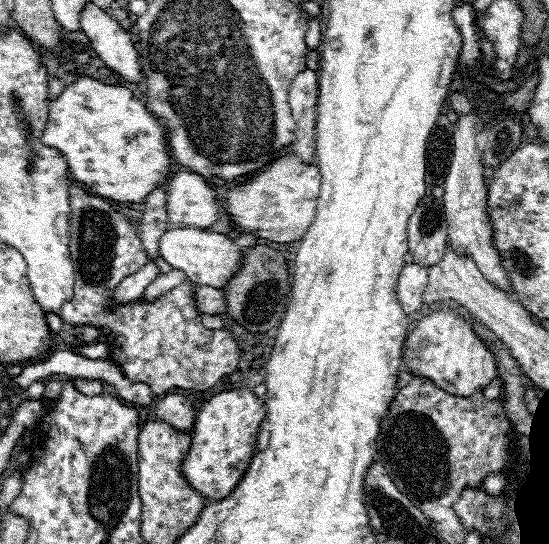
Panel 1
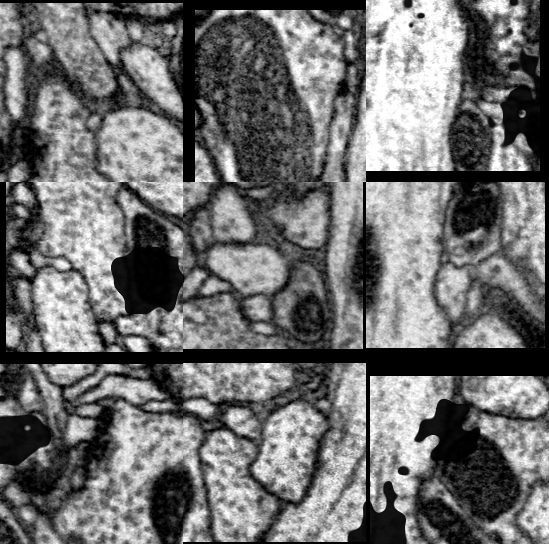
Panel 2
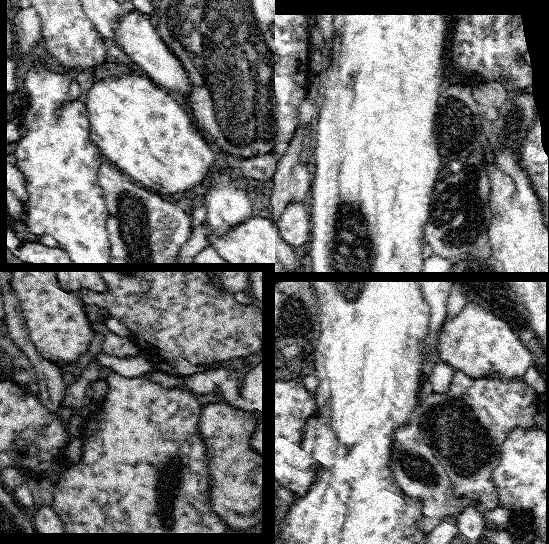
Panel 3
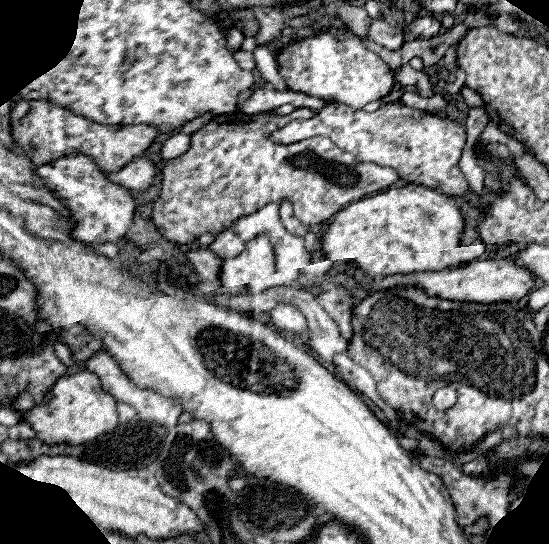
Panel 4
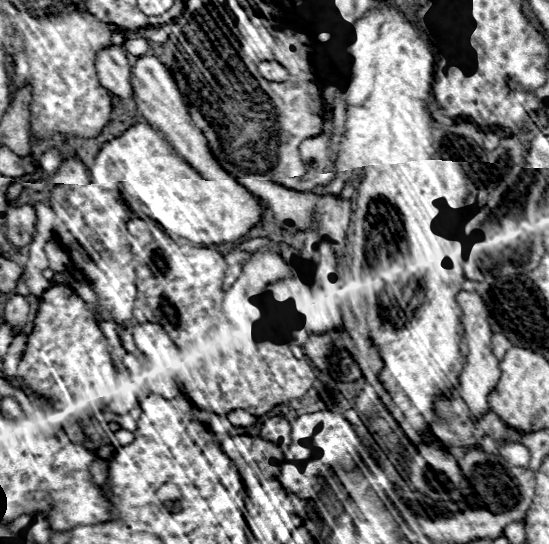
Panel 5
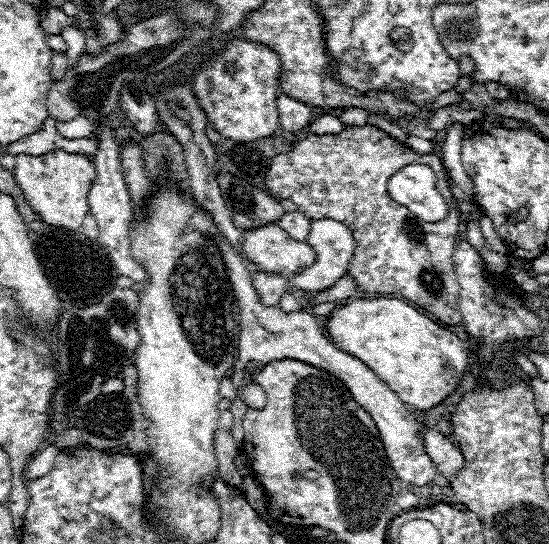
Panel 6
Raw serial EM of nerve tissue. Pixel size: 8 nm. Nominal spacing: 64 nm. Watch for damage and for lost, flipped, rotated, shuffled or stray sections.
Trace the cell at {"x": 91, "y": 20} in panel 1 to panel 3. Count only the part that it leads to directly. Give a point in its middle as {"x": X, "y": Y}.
{"x": 136, "y": 35}

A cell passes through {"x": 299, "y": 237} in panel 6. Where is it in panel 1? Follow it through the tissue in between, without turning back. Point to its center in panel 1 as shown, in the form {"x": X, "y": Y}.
{"x": 211, "y": 301}

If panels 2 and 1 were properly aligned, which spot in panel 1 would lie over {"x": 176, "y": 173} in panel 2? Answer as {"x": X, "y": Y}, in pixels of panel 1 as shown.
{"x": 136, "y": 149}

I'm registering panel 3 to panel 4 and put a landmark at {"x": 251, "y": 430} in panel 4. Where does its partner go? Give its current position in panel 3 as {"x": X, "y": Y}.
{"x": 403, "y": 192}

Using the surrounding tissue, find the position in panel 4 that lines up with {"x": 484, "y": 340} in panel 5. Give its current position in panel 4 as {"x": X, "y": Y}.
{"x": 133, "y": 400}

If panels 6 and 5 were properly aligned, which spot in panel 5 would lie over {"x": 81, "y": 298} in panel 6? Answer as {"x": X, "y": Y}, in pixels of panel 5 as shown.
{"x": 517, "y": 279}

